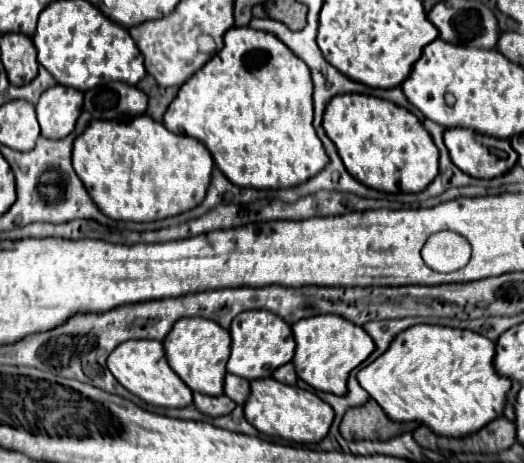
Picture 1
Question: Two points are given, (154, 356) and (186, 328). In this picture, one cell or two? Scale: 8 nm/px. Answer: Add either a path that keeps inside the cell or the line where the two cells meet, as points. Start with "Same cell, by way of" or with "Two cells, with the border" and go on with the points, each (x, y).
Two cells, with the border (162, 342), (170, 368), (174, 370), (193, 393)

